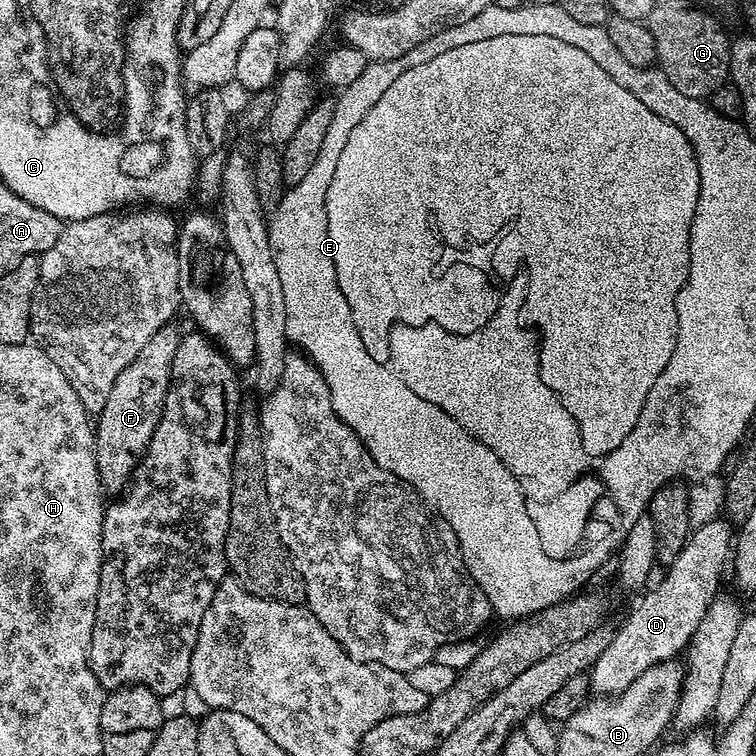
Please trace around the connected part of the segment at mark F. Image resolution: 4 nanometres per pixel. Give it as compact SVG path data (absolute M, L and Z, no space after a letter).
M172 322L162 325L146 341L146 346L138 350L138 358L134 358L134 362L130 362L130 366L126 366L118 378L114 378L114 386L110 386L110 398L106 398L102 410L95 417L98 478L105 493L123 493L127 489L148 449L150 438L154 438L154 430L164 409L168 383L172 380L174 354L182 335L181 329L176 329L174 325Z

